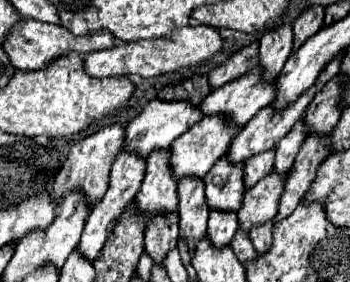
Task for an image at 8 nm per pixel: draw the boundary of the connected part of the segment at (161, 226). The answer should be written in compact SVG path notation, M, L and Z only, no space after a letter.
M178 211L170 213L170 217L154 217L150 225L146 225L146 251L154 259L154 263L162 265L162 257L176 247L178 239Z

